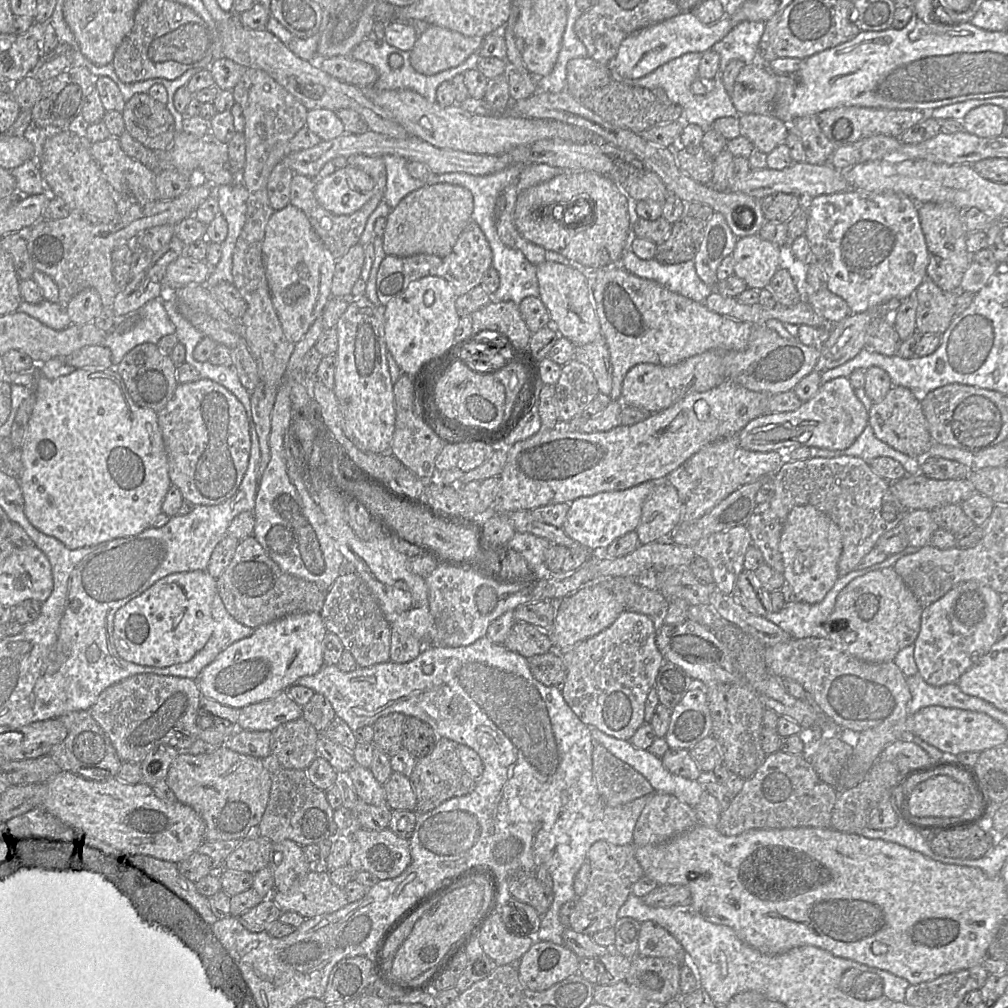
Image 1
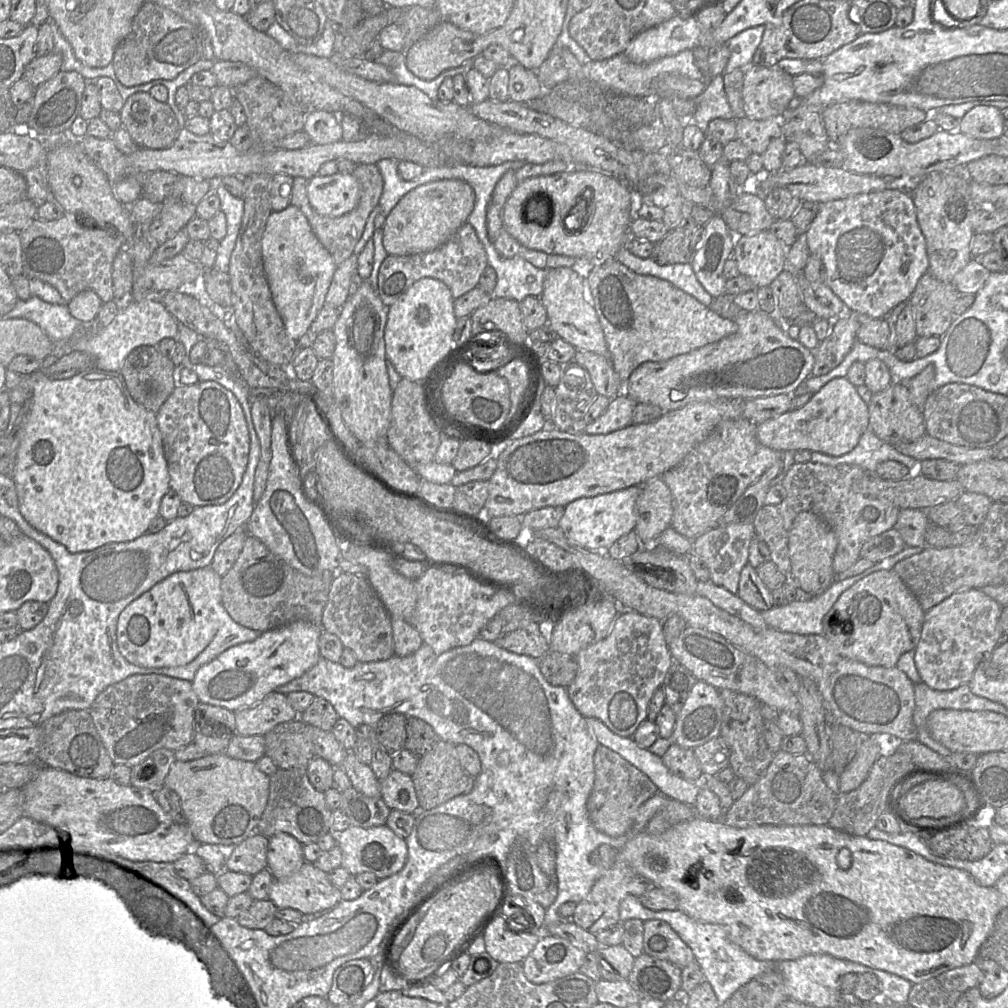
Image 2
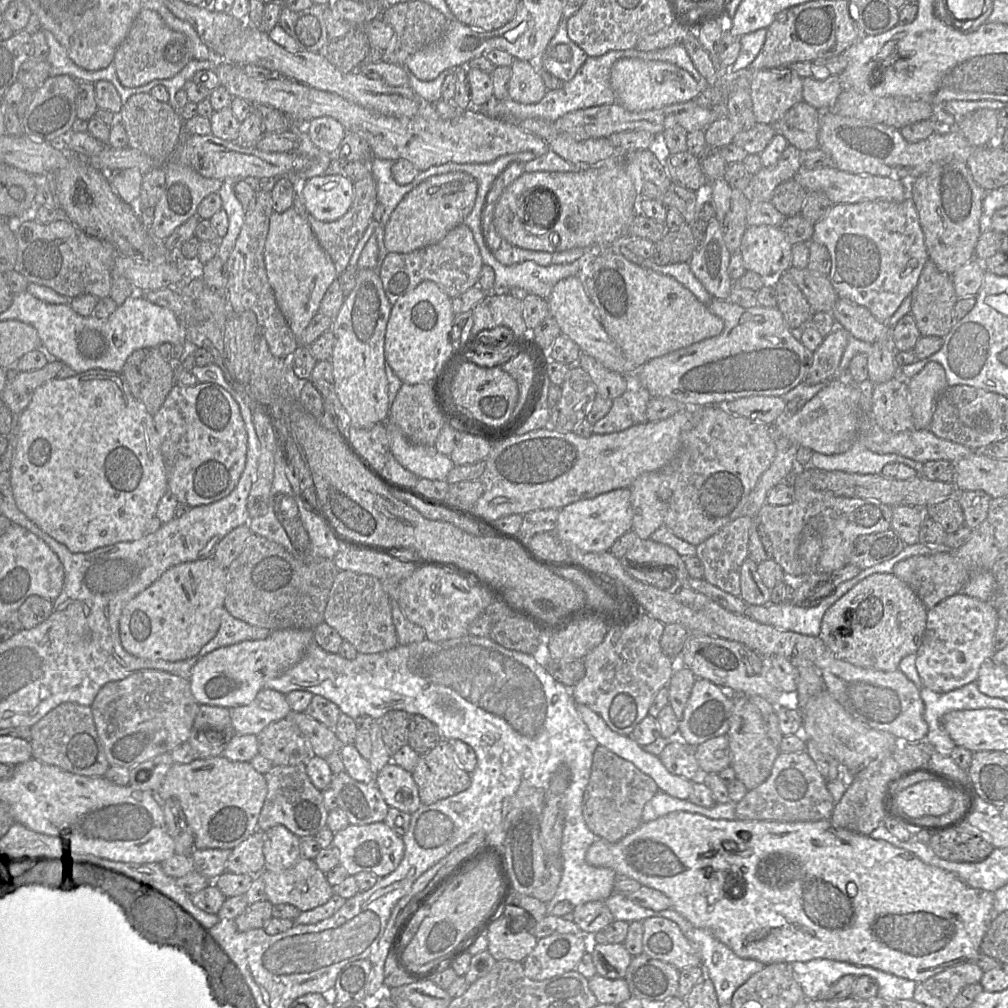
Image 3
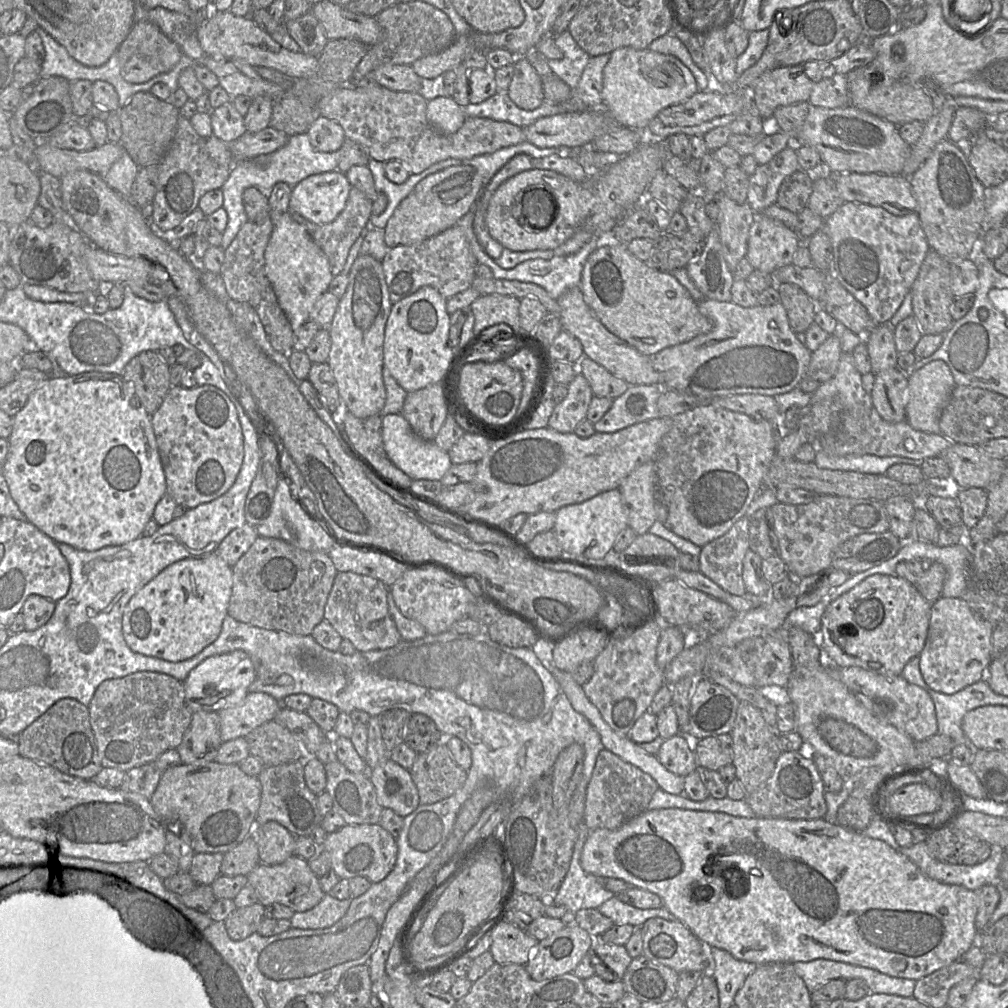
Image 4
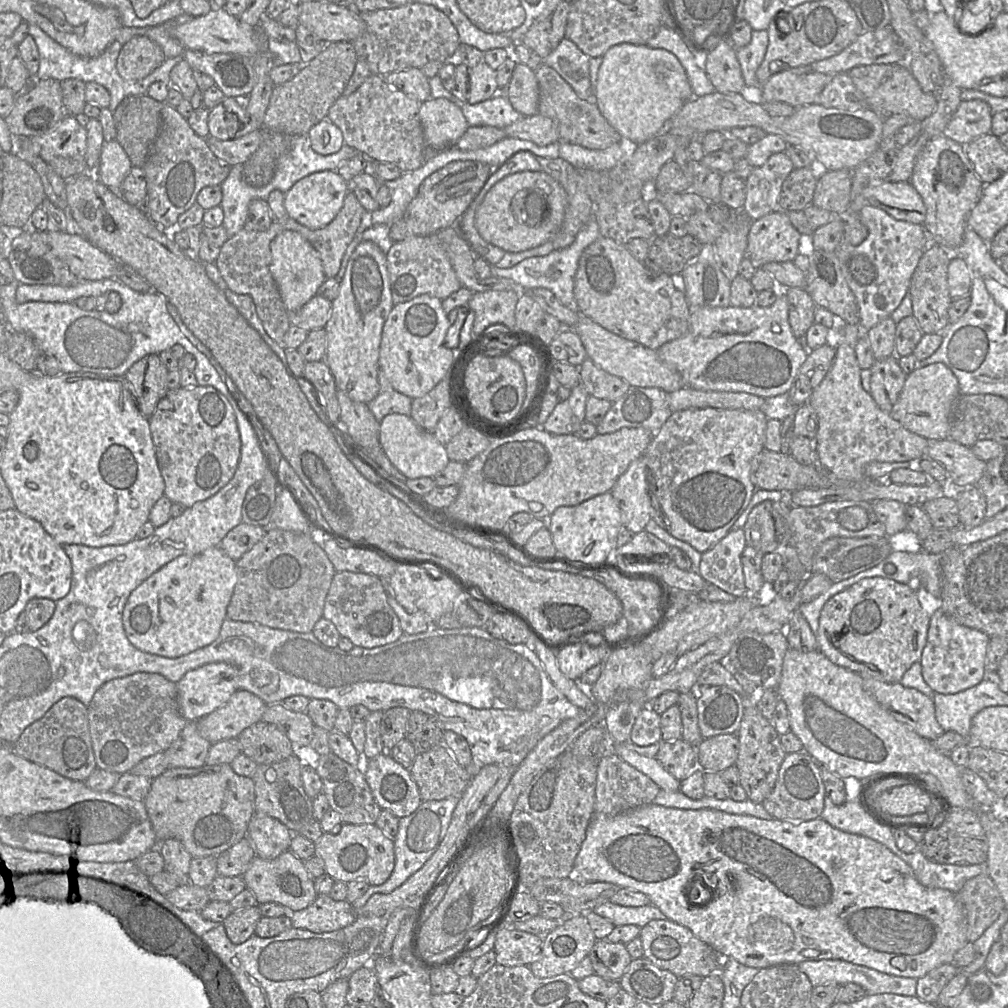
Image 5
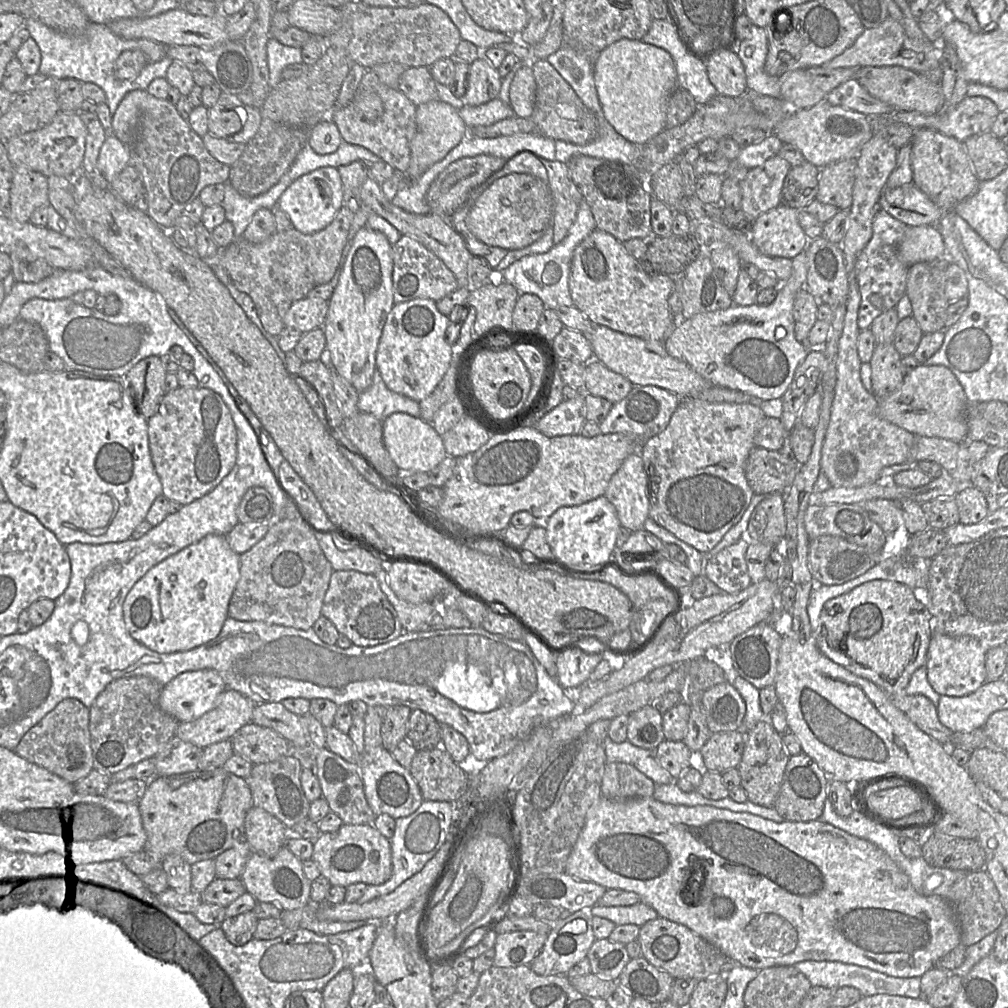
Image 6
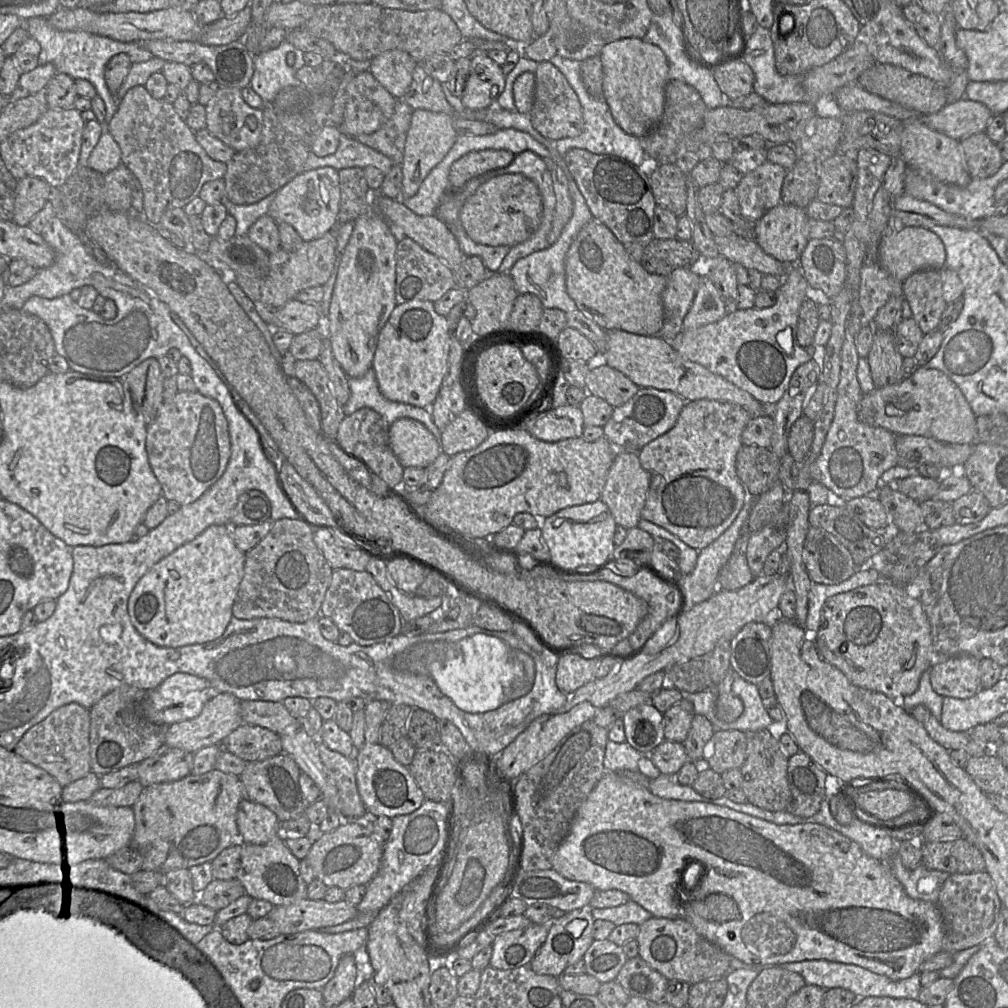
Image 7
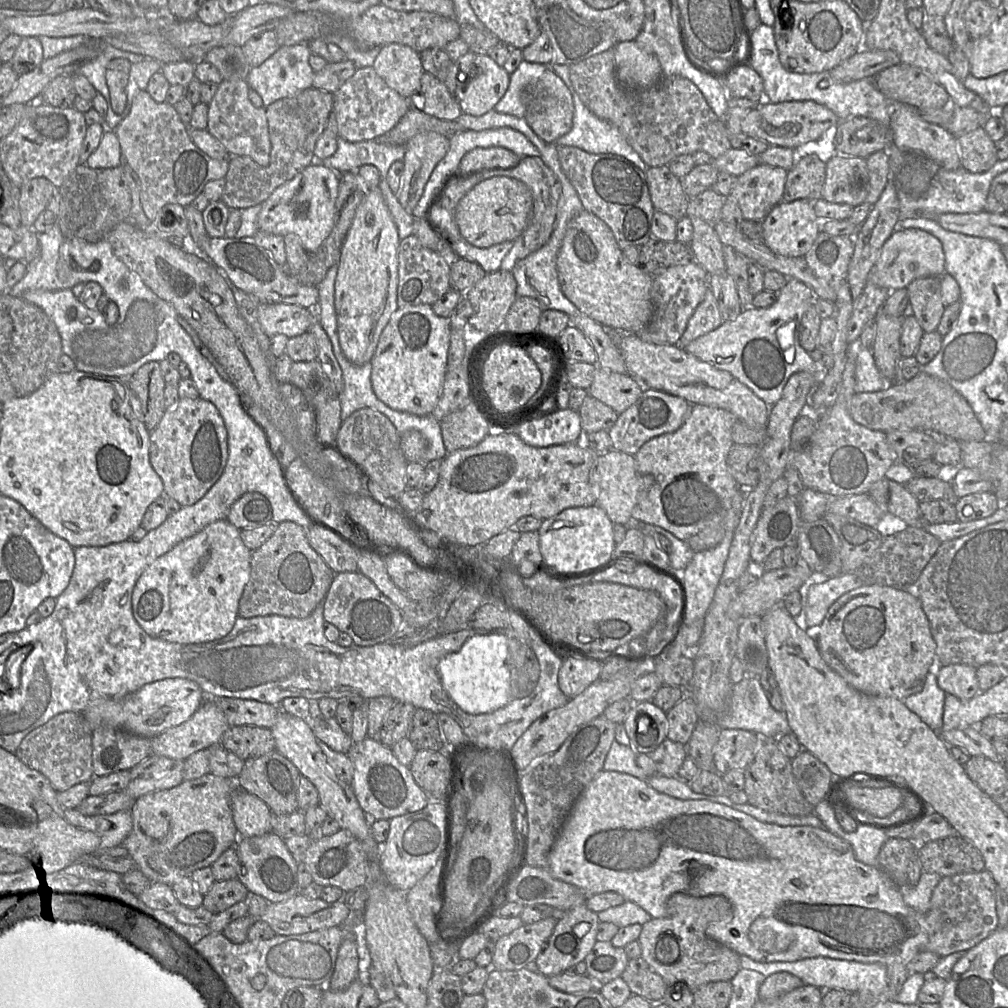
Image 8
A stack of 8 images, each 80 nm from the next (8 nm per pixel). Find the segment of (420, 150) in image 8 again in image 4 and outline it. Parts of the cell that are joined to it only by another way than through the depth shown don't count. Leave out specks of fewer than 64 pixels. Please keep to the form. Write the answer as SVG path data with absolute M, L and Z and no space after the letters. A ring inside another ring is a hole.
M440 96L427 102L426 116L434 129L453 134L463 125L466 115L452 97Z

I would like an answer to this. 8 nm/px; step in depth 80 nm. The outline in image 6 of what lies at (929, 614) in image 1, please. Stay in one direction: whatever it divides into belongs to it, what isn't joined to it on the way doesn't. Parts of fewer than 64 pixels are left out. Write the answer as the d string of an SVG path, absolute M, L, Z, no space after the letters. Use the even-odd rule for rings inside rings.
M934 633L929 645L927 660L927 679L940 695L964 696L977 690L986 682L986 649L969 636L953 637Z

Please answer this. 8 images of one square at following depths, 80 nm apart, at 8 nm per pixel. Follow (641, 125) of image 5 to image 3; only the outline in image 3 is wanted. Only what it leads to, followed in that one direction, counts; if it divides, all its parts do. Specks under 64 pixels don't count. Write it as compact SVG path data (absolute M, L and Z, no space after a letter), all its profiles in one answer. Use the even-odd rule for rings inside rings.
M621 58L611 67L610 82L617 103L630 111L646 111L694 100L703 90L686 70L662 61Z

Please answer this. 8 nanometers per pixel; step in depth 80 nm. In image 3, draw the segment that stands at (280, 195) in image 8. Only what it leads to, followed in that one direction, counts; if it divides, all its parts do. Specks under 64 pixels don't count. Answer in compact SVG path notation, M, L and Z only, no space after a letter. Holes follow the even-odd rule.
M344 174L316 176L297 189L307 211L322 222L343 217L352 205L353 194L354 183Z

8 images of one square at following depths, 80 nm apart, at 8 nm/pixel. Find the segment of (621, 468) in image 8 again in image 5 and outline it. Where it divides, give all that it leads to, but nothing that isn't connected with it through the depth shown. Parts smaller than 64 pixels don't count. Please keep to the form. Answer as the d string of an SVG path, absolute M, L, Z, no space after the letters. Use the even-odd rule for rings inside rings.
M643 456L630 464L609 492L621 509L623 526L634 534L644 531L652 516L647 466Z

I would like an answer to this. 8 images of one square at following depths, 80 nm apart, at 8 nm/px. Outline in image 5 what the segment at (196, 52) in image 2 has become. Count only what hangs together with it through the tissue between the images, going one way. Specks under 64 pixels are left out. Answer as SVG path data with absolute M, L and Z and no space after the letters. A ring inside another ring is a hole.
M146 36L127 41L117 58L117 70L125 80L141 80L158 68L166 57L161 47Z

